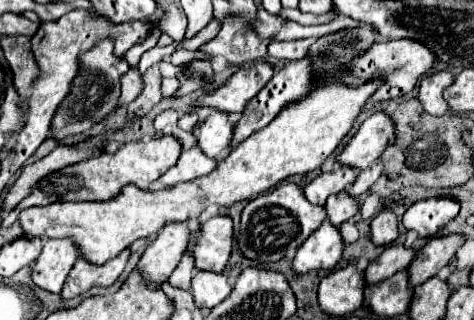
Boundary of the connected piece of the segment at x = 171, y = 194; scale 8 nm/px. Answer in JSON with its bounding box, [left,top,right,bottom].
[19,25,383,265]

